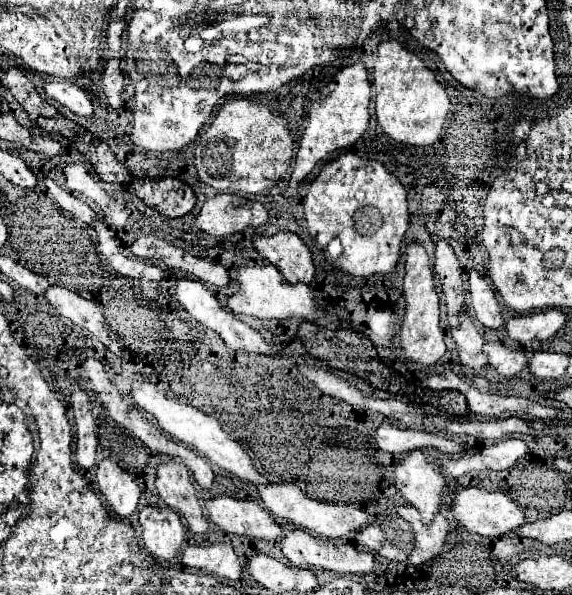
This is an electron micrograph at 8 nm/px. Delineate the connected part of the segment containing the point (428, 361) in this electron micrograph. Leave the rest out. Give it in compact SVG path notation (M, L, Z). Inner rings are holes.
M411 242L406 247L405 258L405 314L401 324L401 350L403 354L421 364L421 366L433 366L437 364L445 354L445 342L439 328L439 296L435 292L435 280L431 276L431 268L427 266L427 252L418 242Z

